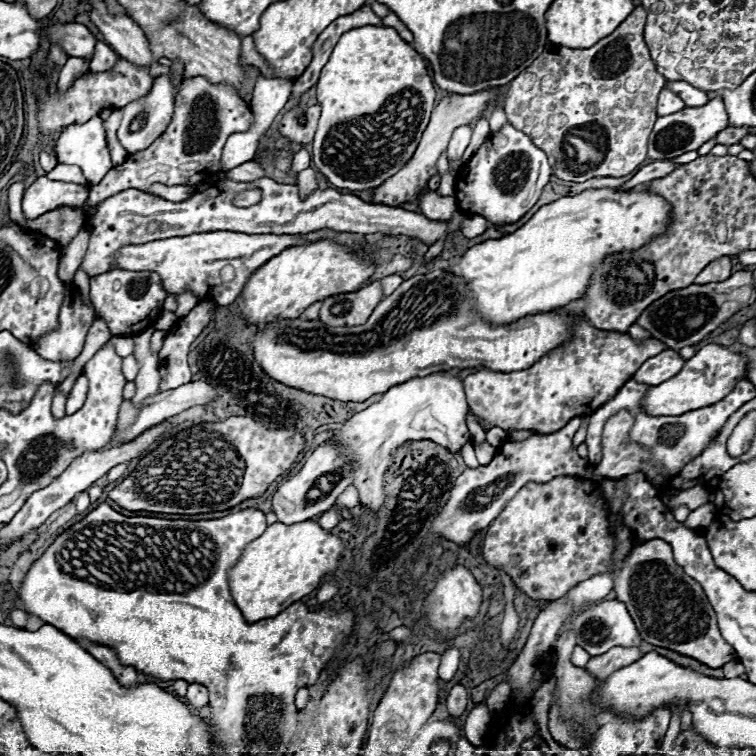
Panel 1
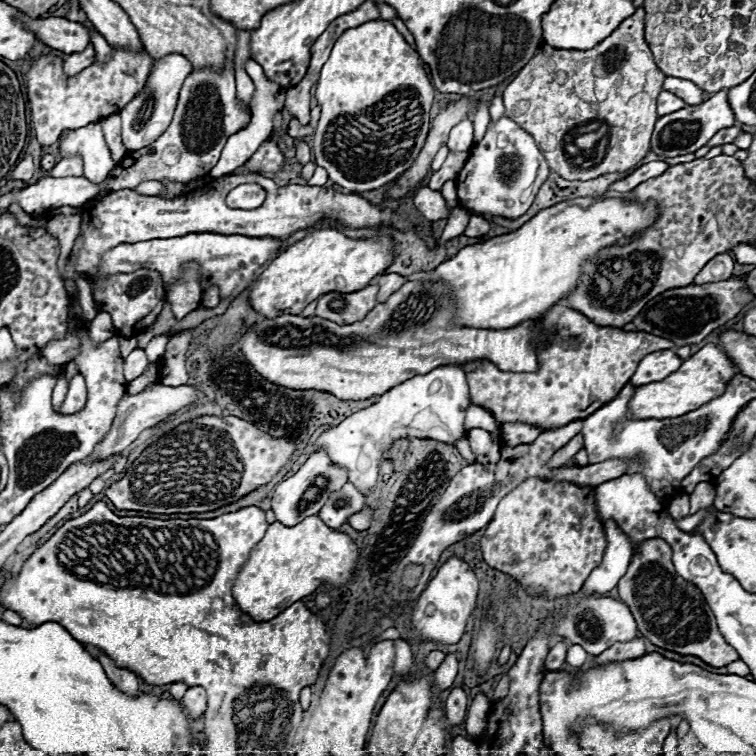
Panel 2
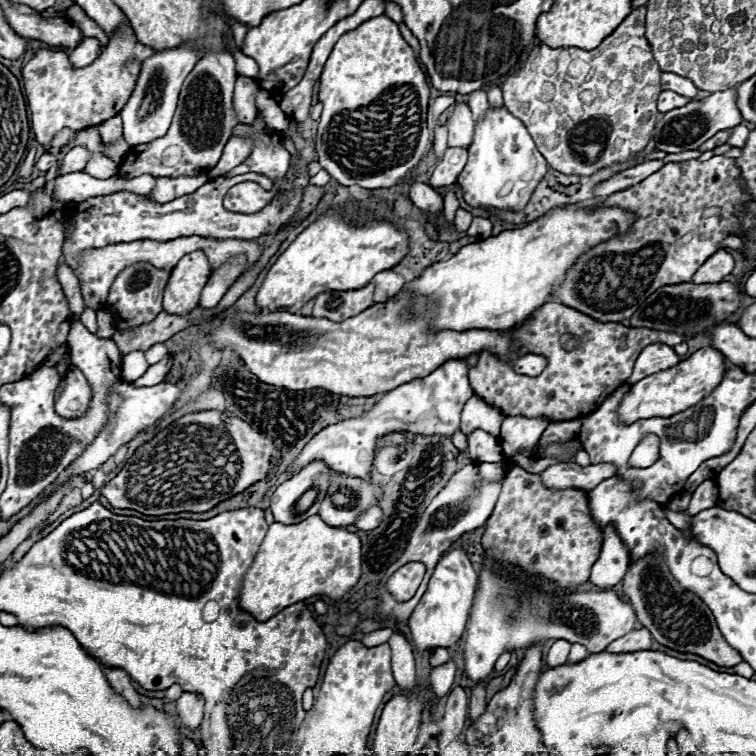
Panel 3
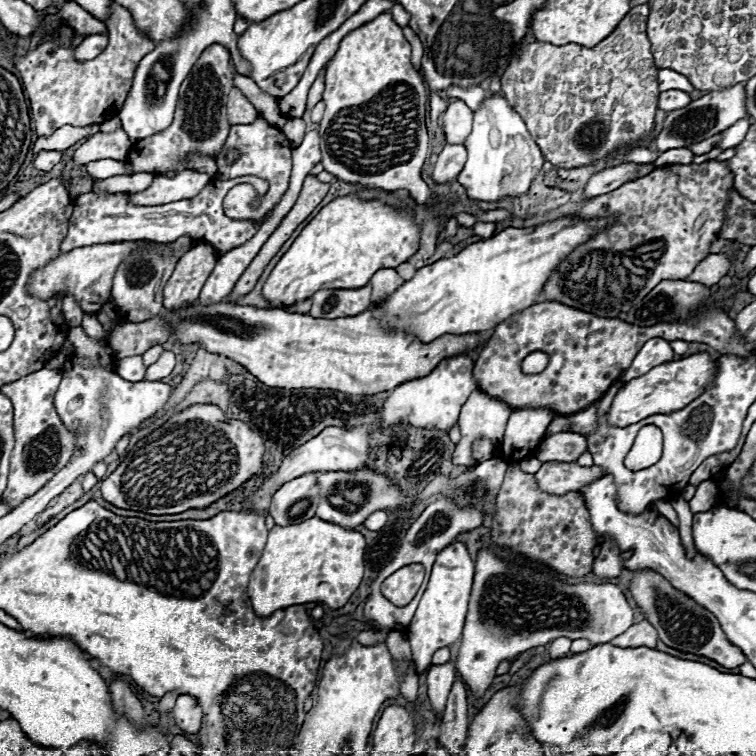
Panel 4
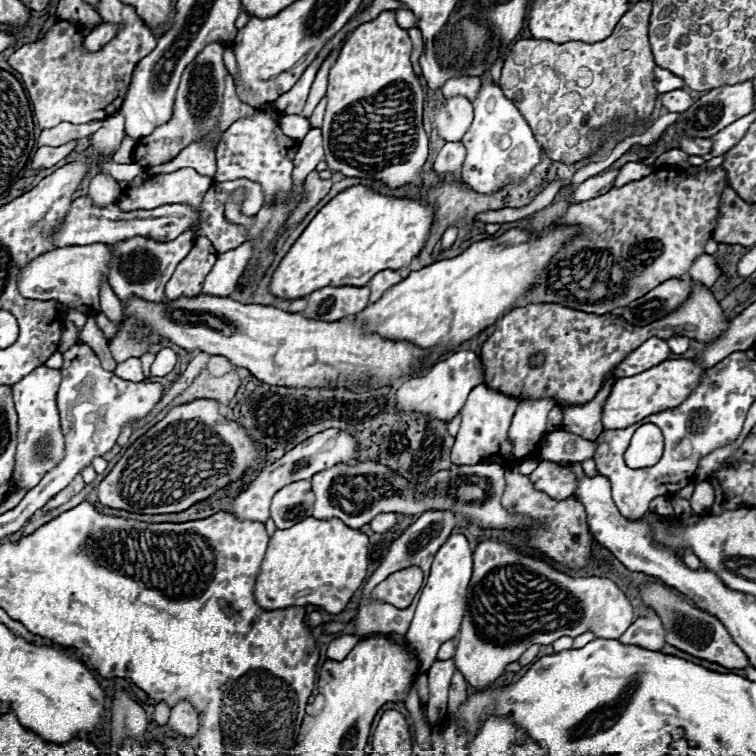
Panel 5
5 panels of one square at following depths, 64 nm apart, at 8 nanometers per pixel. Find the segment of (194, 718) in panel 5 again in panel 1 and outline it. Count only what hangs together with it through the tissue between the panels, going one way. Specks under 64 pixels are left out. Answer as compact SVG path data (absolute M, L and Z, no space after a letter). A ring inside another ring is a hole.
M190 684L184 700L186 700L192 708L200 710L202 706L208 704L208 690L206 690L202 684Z

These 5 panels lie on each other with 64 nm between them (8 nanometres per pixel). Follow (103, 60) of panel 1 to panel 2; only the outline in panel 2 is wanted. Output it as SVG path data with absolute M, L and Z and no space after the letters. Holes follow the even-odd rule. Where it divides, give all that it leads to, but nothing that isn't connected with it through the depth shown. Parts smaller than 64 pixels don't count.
M90 30L90 36L92 36L92 44L94 44L94 52L96 52L96 56L94 56L94 60L96 62L100 62L100 64L104 64L104 62L108 62L108 56L112 56L112 46L98 34L98 32L94 32L94 30Z

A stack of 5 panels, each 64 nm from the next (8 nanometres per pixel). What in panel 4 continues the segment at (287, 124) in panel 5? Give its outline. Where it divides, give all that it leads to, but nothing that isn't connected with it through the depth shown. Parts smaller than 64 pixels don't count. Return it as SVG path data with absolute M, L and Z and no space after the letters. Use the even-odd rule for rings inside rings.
M290 118L282 126L282 132L292 142L292 146L300 146L302 144L302 138L304 138L304 120L302 118Z

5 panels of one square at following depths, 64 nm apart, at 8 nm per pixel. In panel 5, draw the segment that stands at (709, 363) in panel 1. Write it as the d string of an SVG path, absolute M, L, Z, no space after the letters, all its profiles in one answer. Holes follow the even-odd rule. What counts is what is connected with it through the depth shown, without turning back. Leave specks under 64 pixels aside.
M666 360L642 374L630 376L630 378L618 378L612 386L612 392L602 408L602 424L604 428L612 428L612 430L620 430L620 428L628 428L636 422L640 422L646 416L652 416L656 412L664 412L668 408L678 408L690 394L692 388L696 388L696 384L700 384L702 376L704 376L704 366L694 360Z

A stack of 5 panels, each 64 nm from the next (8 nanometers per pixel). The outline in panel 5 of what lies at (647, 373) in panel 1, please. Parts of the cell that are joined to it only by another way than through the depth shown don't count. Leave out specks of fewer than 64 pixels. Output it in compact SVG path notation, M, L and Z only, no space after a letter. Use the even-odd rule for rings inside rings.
M650 338L646 340L640 348L636 348L616 370L616 378L628 378L628 376L634 376L634 374L640 374L664 360L668 360L670 356L670 348L666 344L666 340L662 338Z

